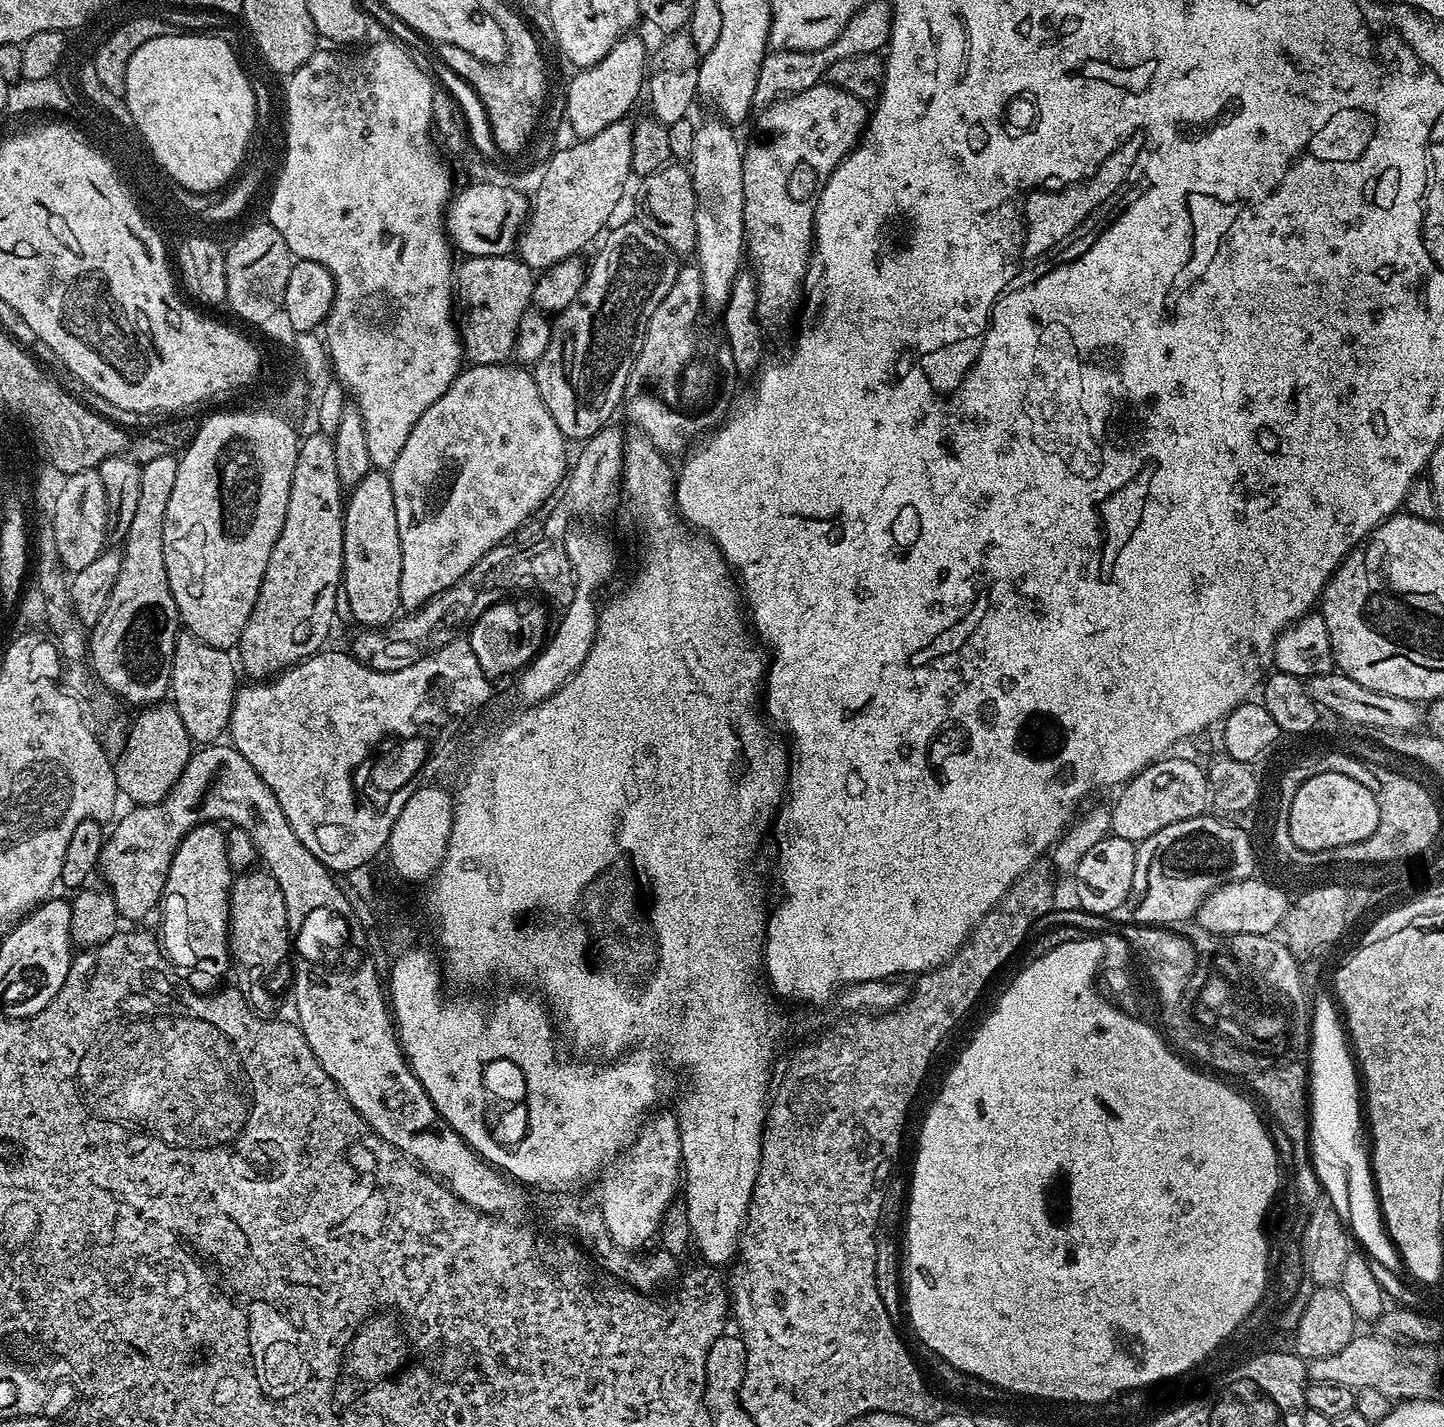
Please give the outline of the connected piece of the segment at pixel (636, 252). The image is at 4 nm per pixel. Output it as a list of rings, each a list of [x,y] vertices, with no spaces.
[[[642,222],[620,224],[612,233],[610,232],[603,237],[603,240],[605,239],[604,245],[601,246],[600,253],[596,256],[596,261],[590,264],[590,267],[587,269],[582,290],[578,290],[574,302],[570,302],[570,306],[566,306],[566,310],[553,320],[550,346],[546,346],[546,354],[542,354],[542,358],[534,366],[538,394],[542,394],[542,402],[546,402],[546,406],[558,426],[558,430],[569,441],[580,440],[579,442],[587,442],[609,427],[608,419],[615,414],[616,407],[619,404],[621,407],[624,400],[626,382],[630,378],[630,370],[638,358],[638,350],[642,350],[642,338],[646,330],[646,322],[650,318],[650,314],[654,314],[654,310],[658,310],[658,302],[662,302],[662,298],[666,298],[666,290],[670,290],[670,286],[674,286],[674,278],[676,277],[676,269],[678,267],[678,261],[676,261],[678,260],[677,253],[672,252],[670,246],[666,246],[666,242],[662,242],[662,238],[658,238]]]

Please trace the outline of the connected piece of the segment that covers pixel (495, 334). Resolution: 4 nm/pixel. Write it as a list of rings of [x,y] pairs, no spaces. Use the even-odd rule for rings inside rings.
[[[512,254],[469,256],[461,261],[454,268],[454,308],[458,313],[458,331],[465,357],[472,364],[503,364],[515,353],[518,326],[522,322],[522,314],[532,301],[532,291],[536,285],[533,269],[526,267]]]

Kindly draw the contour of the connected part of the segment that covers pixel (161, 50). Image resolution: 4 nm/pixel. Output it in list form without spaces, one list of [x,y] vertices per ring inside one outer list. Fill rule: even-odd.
[[[157,34],[146,46],[138,46],[134,50],[134,58],[130,58],[130,66],[126,66],[126,88],[125,102],[129,106],[130,114],[133,115],[134,122],[138,122],[139,129],[143,130],[147,140],[152,140],[154,155],[160,156],[162,165],[166,168],[171,178],[181,182],[181,188],[212,188],[220,180],[225,180],[229,173],[233,172],[233,167],[240,159],[243,151],[243,140],[247,139],[248,127],[250,127],[250,117],[252,109],[258,106],[258,94],[248,92],[248,88],[253,81],[244,75],[244,64],[238,56],[232,61],[232,54],[236,51],[231,43],[223,40],[220,36],[210,36],[214,34],[178,34],[182,36],[164,36]]]

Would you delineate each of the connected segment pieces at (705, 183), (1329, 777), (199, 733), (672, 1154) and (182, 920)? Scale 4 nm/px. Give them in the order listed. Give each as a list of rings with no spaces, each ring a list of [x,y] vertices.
[[[723,119],[708,120],[697,127],[694,134],[690,171],[696,209],[695,259],[698,261],[702,290],[703,307],[723,310],[728,305],[734,278],[742,271],[746,260],[744,242],[744,191],[742,190],[742,144],[736,141],[731,127]]]
[[[1318,774],[1306,781],[1293,796],[1289,808],[1289,834],[1294,844],[1306,852],[1330,850],[1357,844],[1378,827],[1377,793],[1343,774]]]
[[[180,630],[176,633],[170,703],[178,710],[178,718],[182,718],[182,726],[186,726],[190,738],[200,746],[217,743],[228,731],[238,687],[238,668],[233,657],[231,660],[228,656],[231,655],[225,649],[202,642],[193,632]]]
[[[653,1111],[636,1129],[631,1144],[608,1165],[599,1184],[600,1213],[610,1239],[629,1250],[640,1250],[636,1248],[655,1241],[666,1210],[677,1199],[682,1184],[682,1142],[677,1113]]]
[[[201,822],[190,829],[174,854],[174,862],[170,862],[170,874],[166,878],[162,897],[164,921],[160,924],[161,933],[159,932],[162,951],[177,969],[197,968],[200,972],[212,972],[230,960],[228,918],[233,879],[234,871],[227,858],[225,829],[216,822]]]

